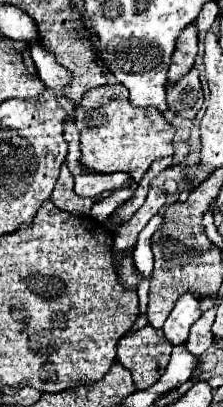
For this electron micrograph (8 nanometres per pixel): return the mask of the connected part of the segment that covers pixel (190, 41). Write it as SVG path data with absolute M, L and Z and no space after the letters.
M188 25L174 49L172 55L172 65L168 71L168 81L174 85L178 79L184 77L184 73L188 73L196 61L196 53L198 53L198 31L196 25Z

